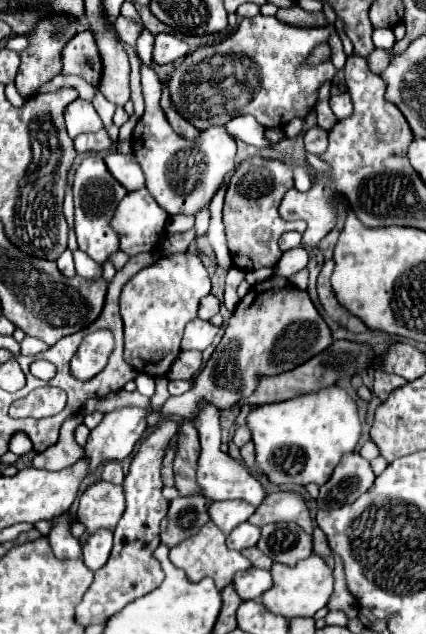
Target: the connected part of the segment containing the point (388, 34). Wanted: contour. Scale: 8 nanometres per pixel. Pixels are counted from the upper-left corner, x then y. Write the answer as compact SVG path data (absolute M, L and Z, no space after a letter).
M378 28L374 30L374 36L372 36L372 42L376 48L382 48L382 50L390 50L394 46L394 34L390 28Z

